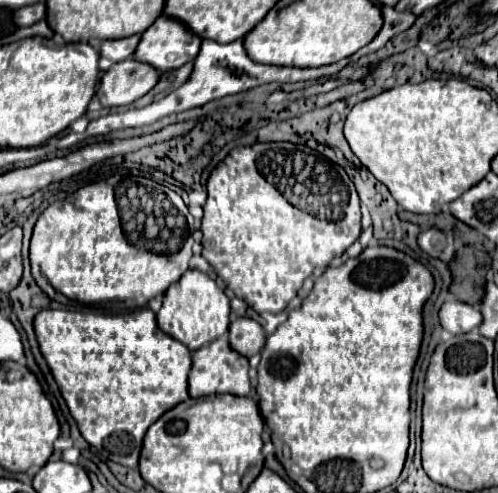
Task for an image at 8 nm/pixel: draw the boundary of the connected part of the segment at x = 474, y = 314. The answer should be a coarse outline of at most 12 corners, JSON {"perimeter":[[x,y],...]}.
{"perimeter":[[446,301],[444,331],[462,335],[482,325],[482,313],[468,303]]}

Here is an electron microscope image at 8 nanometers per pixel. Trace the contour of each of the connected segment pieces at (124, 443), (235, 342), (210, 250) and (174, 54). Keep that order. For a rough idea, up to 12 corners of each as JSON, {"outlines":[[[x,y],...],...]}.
{"outlines":[[[44,309],[40,351],[82,437],[138,467],[192,353],[150,309]],[[254,319],[230,325],[230,345],[246,357],[260,353],[268,333]],[[236,147],[208,179],[202,255],[284,311],[362,233],[342,167]],[[162,13],[134,59],[158,71],[196,59],[202,39]]]}

